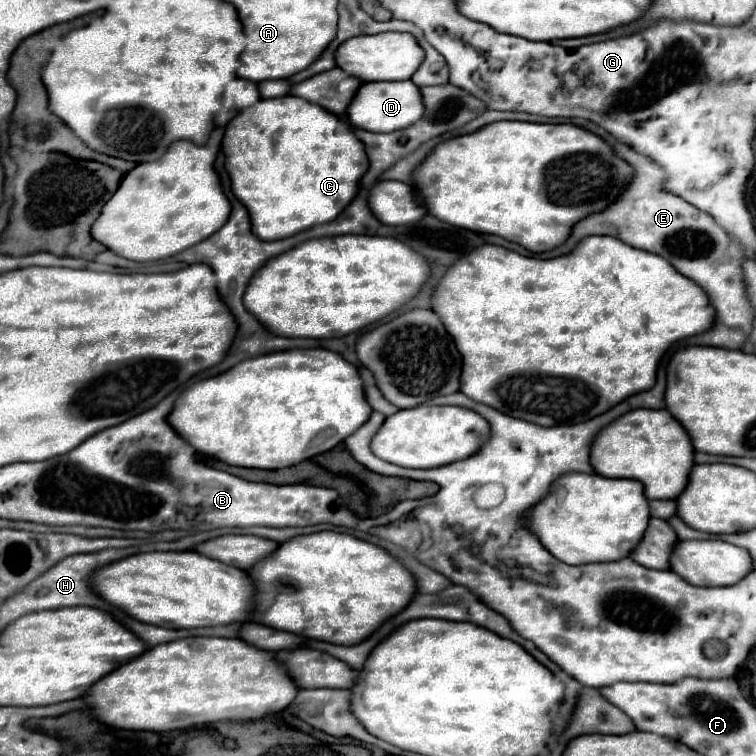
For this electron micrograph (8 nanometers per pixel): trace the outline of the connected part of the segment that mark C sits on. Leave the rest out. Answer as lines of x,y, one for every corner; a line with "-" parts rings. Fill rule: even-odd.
278,97
278,99
260,99
256,105
248,107
248,109
242,109
228,125
226,125
226,131
224,131
224,139
222,139
222,151
226,155
226,161
224,161
224,167
230,175
230,181
232,181
232,193
236,195
236,199
248,209
248,215
252,217
252,233
264,241
272,241
272,239
284,239
284,237
290,237
298,231
304,231
304,229
310,229
314,225
322,225
322,223
330,223
338,217
338,213
354,199
356,195
356,189
358,189
358,181
360,181
360,175
366,173
368,169
368,157
364,157
364,145
360,145
360,139
354,137
354,133
348,129
346,123
342,123
334,113
328,113
326,109
322,109
320,105
314,105
314,103
308,103
300,97

